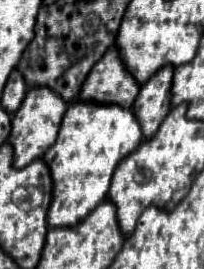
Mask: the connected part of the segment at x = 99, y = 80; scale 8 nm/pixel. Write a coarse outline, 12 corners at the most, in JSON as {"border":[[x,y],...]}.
{"border":[[112,45],[80,97],[132,105],[140,85]]}

